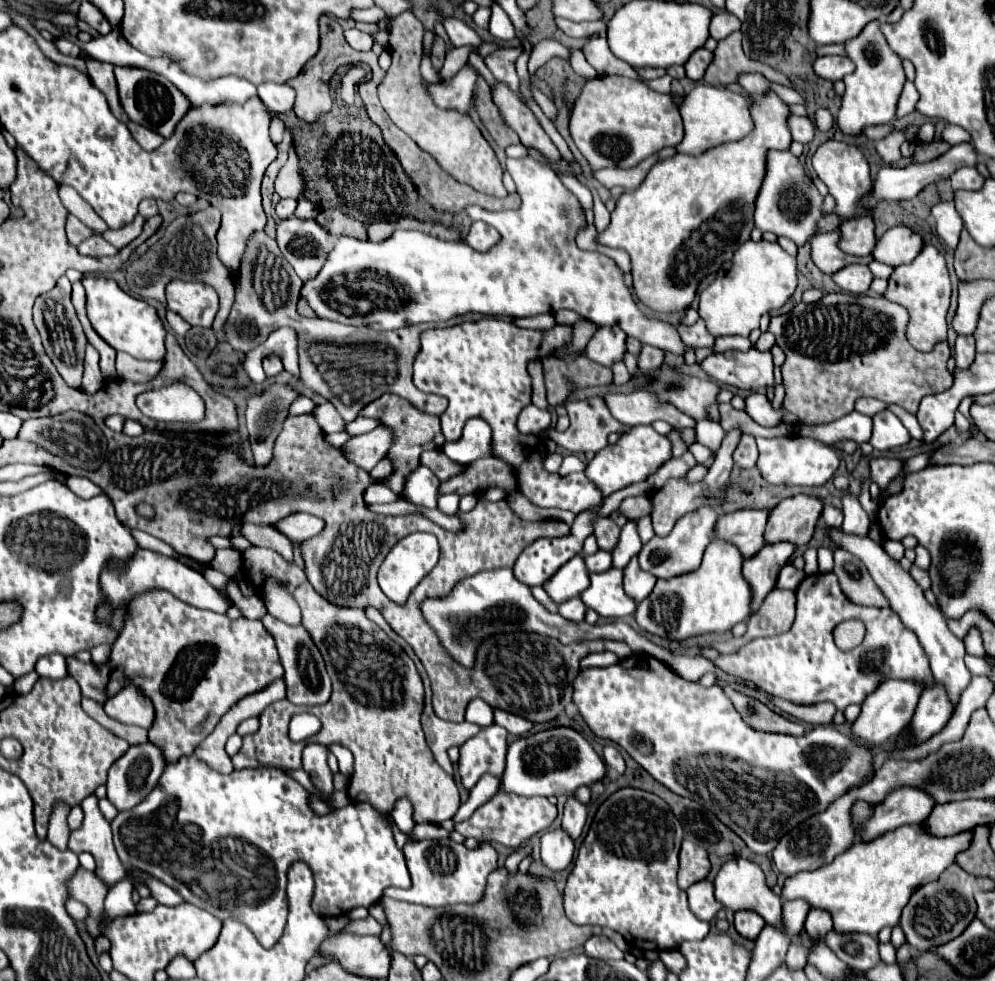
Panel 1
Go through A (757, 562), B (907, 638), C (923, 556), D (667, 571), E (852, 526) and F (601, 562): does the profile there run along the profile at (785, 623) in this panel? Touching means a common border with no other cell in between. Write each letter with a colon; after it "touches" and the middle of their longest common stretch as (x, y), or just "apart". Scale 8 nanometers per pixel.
A: touches (763, 599)
B: touches (771, 635)
C: apart
D: apart
E: apart
F: apart

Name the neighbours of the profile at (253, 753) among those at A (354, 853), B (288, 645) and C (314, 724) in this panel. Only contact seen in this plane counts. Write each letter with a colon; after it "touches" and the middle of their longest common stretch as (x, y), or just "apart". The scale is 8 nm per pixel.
A: touches (257, 766)
B: touches (294, 703)
C: touches (288, 727)

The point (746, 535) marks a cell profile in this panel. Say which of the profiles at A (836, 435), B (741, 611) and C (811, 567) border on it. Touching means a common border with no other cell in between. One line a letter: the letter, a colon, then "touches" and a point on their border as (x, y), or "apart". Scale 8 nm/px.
A: apart
B: touches (731, 543)
C: apart

